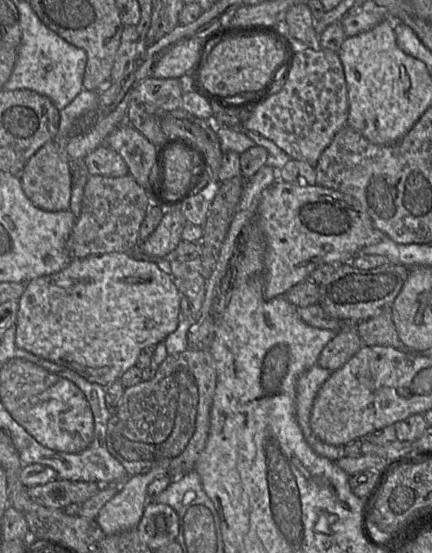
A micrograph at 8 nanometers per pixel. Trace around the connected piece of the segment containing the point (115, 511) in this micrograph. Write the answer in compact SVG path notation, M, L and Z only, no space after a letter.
M153 468L145 474L132 475L120 485L117 494L110 499L99 511L96 521L106 535L135 529L143 515L145 506L149 502L147 495L148 485L156 478L168 475L164 468Z

